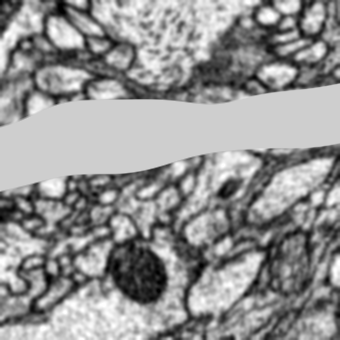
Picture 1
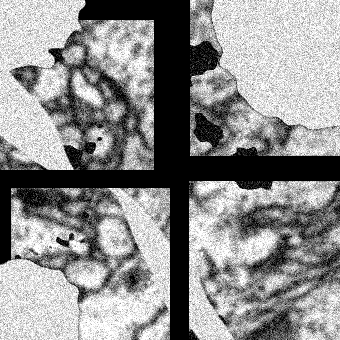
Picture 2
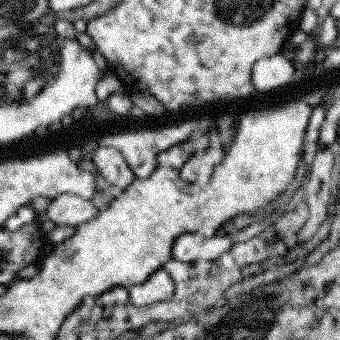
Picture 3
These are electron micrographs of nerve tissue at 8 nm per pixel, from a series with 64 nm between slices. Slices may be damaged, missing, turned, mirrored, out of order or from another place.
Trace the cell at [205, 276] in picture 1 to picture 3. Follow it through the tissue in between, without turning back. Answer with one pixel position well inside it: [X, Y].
[192, 248]

